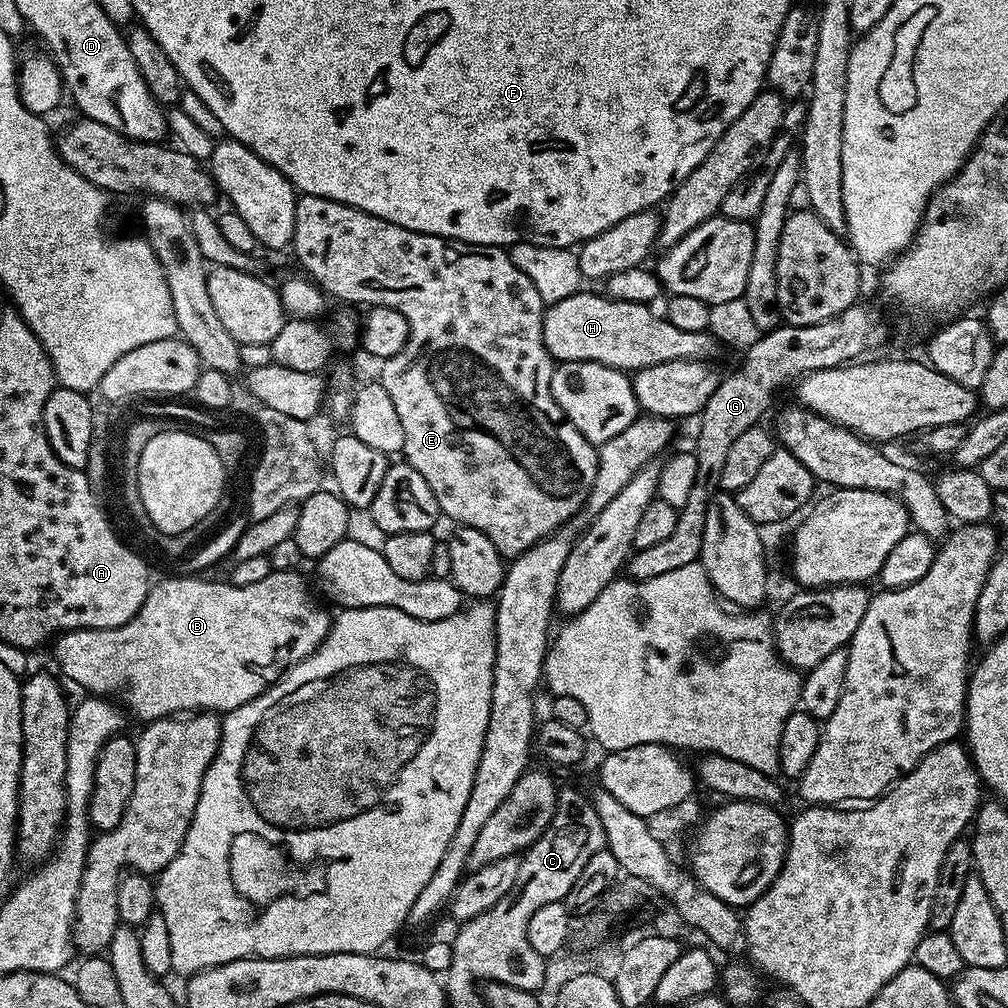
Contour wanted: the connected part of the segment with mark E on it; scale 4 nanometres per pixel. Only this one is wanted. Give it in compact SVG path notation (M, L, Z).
M301 195L296 202L294 238L290 248L291 251L296 251L301 266L305 268L301 269L329 297L337 296L338 299L345 300L348 303L345 305L348 306L364 304L363 306L373 308L393 308L408 320L410 334L406 346L379 365L378 382L386 390L386 394L390 394L391 400L394 401L394 411L402 422L403 459L410 466L414 466L414 470L418 470L422 478L426 478L430 490L434 490L434 498L438 498L441 513L445 517L449 516L453 520L451 522L453 525L465 524L474 526L474 530L482 530L482 534L486 534L486 538L494 542L501 556L515 558L530 550L539 540L545 540L551 532L557 532L573 516L581 515L586 498L592 493L598 470L597 449L566 418L558 402L554 402L550 390L554 361L546 350L546 342L542 338L546 305L542 294L538 294L534 282L530 282L530 278L526 278L526 274L522 274L522 270L518 270L518 266L510 262L503 247L495 244L467 244L461 240L448 240L444 236L431 236L406 230L402 226L394 226L394 222L386 222L354 206L346 206L342 202L334 202L321 196Z

